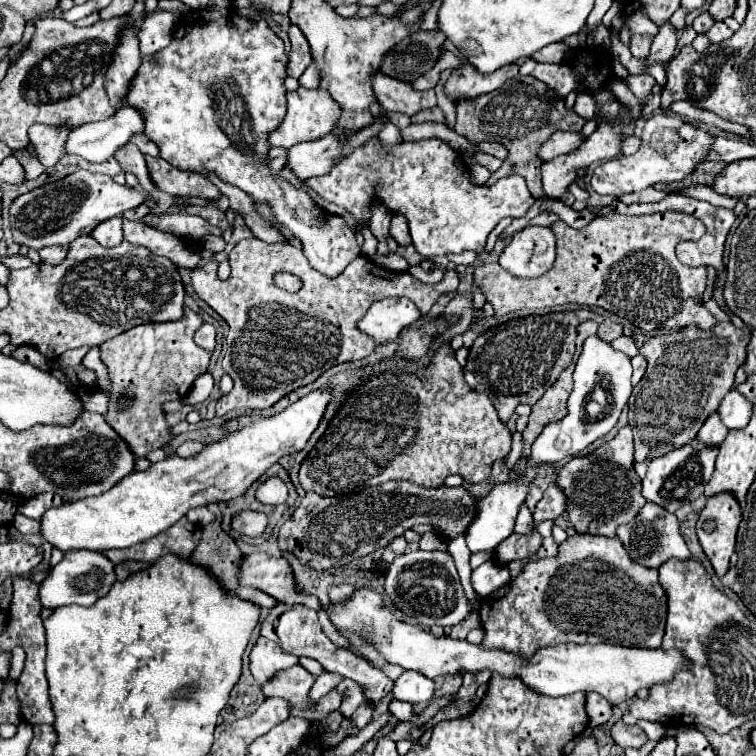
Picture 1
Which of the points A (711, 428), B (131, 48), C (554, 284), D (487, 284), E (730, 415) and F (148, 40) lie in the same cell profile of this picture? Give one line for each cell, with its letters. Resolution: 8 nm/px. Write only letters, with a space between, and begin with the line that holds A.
A
B
C D
E
F

